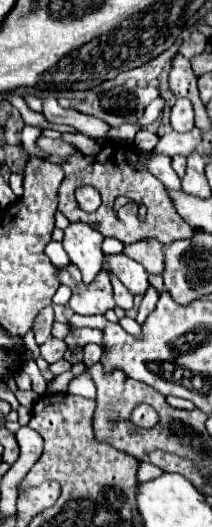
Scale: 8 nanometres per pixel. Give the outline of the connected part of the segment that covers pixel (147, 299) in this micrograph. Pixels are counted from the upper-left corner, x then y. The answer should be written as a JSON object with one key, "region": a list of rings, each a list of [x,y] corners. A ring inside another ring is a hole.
{"region":[[[149,287],[149,293],[143,297],[143,301],[141,301],[141,305],[139,305],[139,311],[137,311],[137,317],[135,317],[135,321],[137,321],[139,325],[143,325],[145,319],[147,319],[147,315],[155,309],[157,299],[159,299],[157,291],[155,291],[153,287]]]}

